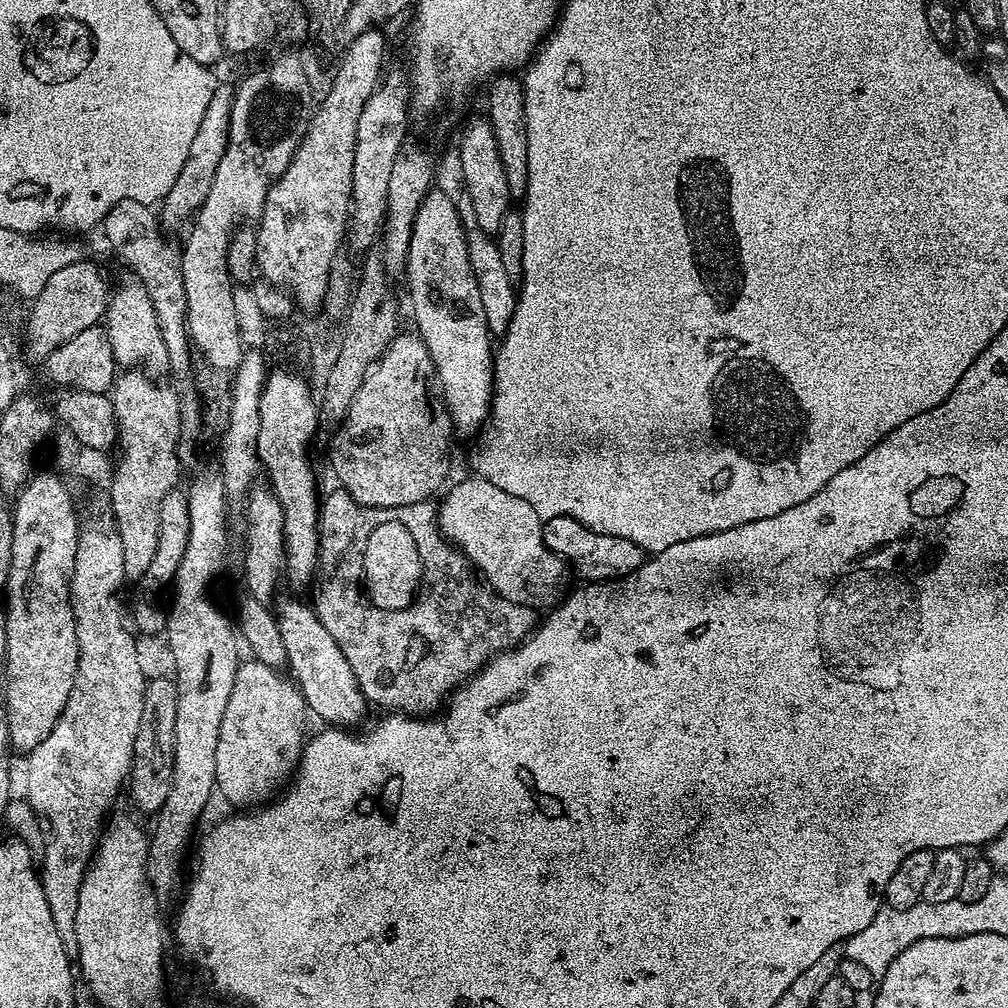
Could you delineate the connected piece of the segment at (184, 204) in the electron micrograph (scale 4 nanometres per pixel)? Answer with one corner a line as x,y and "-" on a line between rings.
221,83
214,90
214,98
210,98
210,106
206,106
206,114
202,114
198,134
194,134
190,154
186,162
182,162
182,170
178,170
178,178
174,178
174,186
170,186
170,190
159,205
158,219
165,229
178,227
180,220
191,221
194,214
204,205
206,194
210,194
214,174
218,174
218,162
222,162
222,154
226,154
233,95
234,88
231,83
229,85

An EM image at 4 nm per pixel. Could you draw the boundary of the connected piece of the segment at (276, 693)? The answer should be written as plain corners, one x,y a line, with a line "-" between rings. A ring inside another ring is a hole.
255,662
241,663
239,670
236,671
236,681
234,682
234,690
230,690
230,702
226,702
226,714
222,714
222,726
218,729
218,762
216,763
216,786
219,795
225,798
236,808
248,808
261,803
265,798
271,797
273,794
279,793
293,779
294,773
299,765
301,755
304,751
306,743
306,735
304,736
304,714
306,715
306,705
304,703
303,694
295,679
284,677
283,671
271,668
265,664

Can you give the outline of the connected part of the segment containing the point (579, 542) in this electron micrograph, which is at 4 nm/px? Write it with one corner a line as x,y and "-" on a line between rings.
559,516
543,521
544,541
552,552
562,557
569,565
576,567
576,572
588,582
617,580
634,574
644,564
644,549
630,542
630,538
614,538
610,534
598,534
582,522
569,516

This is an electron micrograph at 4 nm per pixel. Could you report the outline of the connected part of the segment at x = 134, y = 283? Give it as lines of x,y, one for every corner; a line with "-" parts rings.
135,278
124,280
115,285
108,297
108,308
104,312
102,327
108,334
108,341
117,365
128,370
143,369
145,373
160,378
170,368
166,342
158,326
158,314
154,314
154,302
150,302
150,294
146,294
146,286

